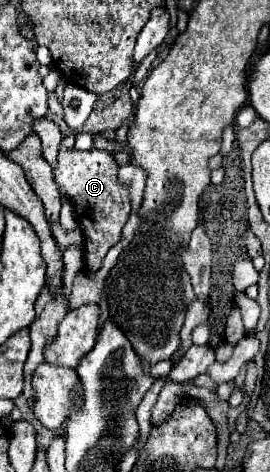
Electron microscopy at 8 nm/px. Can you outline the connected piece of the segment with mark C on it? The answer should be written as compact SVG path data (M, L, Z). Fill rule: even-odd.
M61 146L57 164L53 166L53 180L59 190L71 200L75 208L75 218L83 230L83 258L85 270L97 272L101 266L103 256L111 246L121 240L121 230L129 218L131 200L129 200L129 186L117 180L117 164L107 150L89 148L85 152L77 148Z

